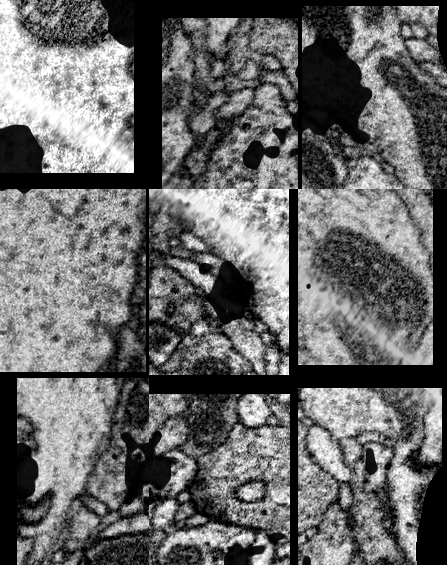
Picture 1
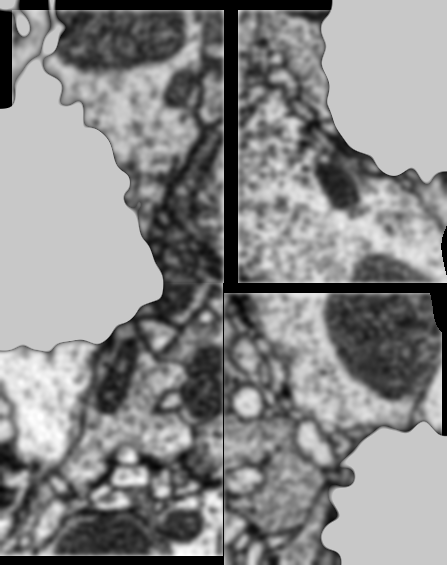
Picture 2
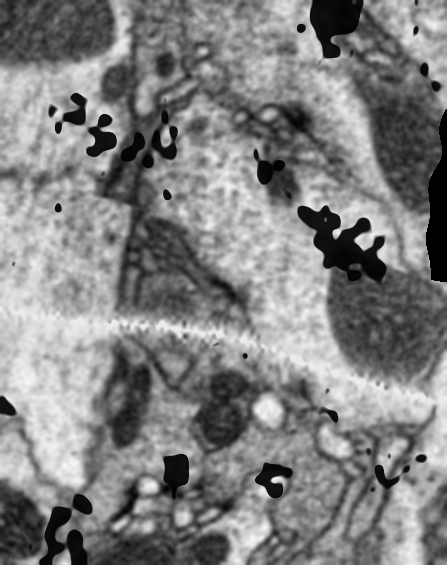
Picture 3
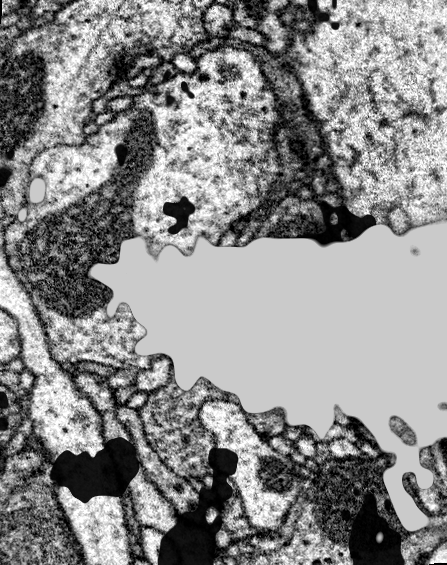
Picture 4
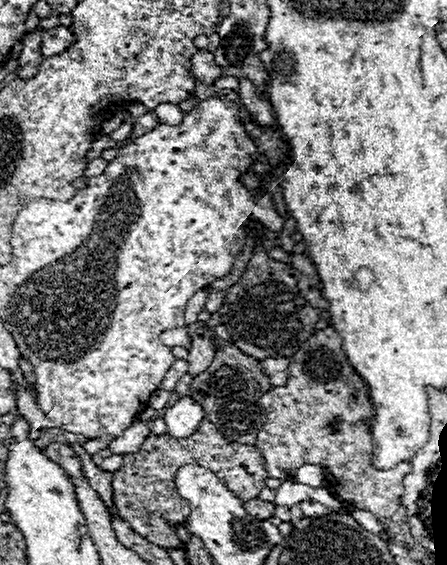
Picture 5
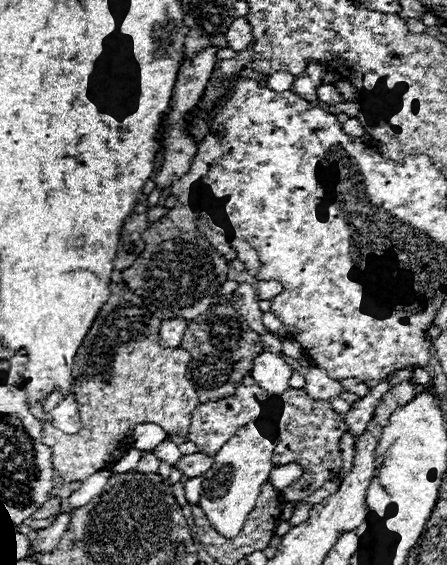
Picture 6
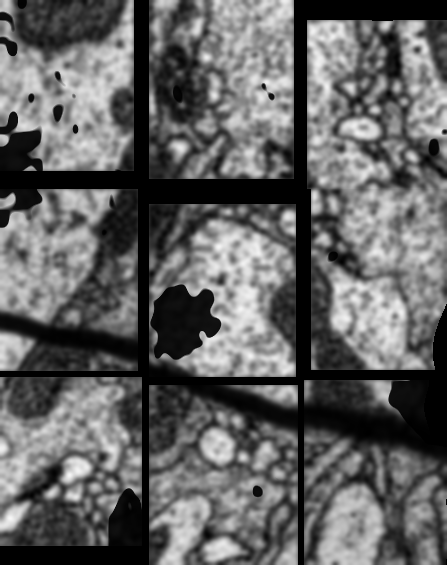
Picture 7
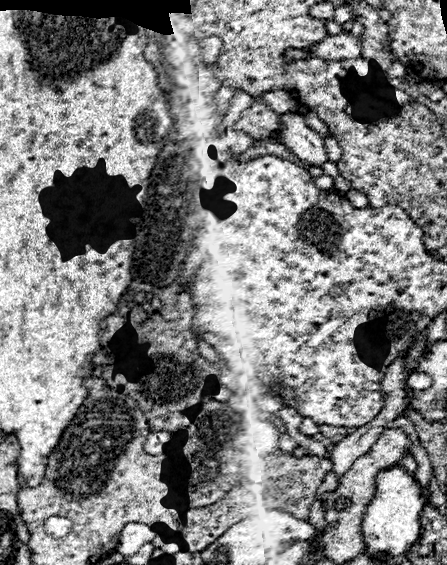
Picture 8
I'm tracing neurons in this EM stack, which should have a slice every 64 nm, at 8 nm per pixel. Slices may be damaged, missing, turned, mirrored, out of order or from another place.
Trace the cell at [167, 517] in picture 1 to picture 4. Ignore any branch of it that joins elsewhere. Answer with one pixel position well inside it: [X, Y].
[306, 446]

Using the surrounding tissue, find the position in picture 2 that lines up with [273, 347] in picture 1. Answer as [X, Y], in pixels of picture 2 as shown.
[269, 353]

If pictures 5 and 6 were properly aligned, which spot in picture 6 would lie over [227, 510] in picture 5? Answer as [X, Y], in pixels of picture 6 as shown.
[234, 463]

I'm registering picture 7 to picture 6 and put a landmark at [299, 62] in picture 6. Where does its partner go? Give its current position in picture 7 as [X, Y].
[266, 161]

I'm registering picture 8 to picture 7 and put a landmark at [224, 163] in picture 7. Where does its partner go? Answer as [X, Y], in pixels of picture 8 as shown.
[235, 116]

